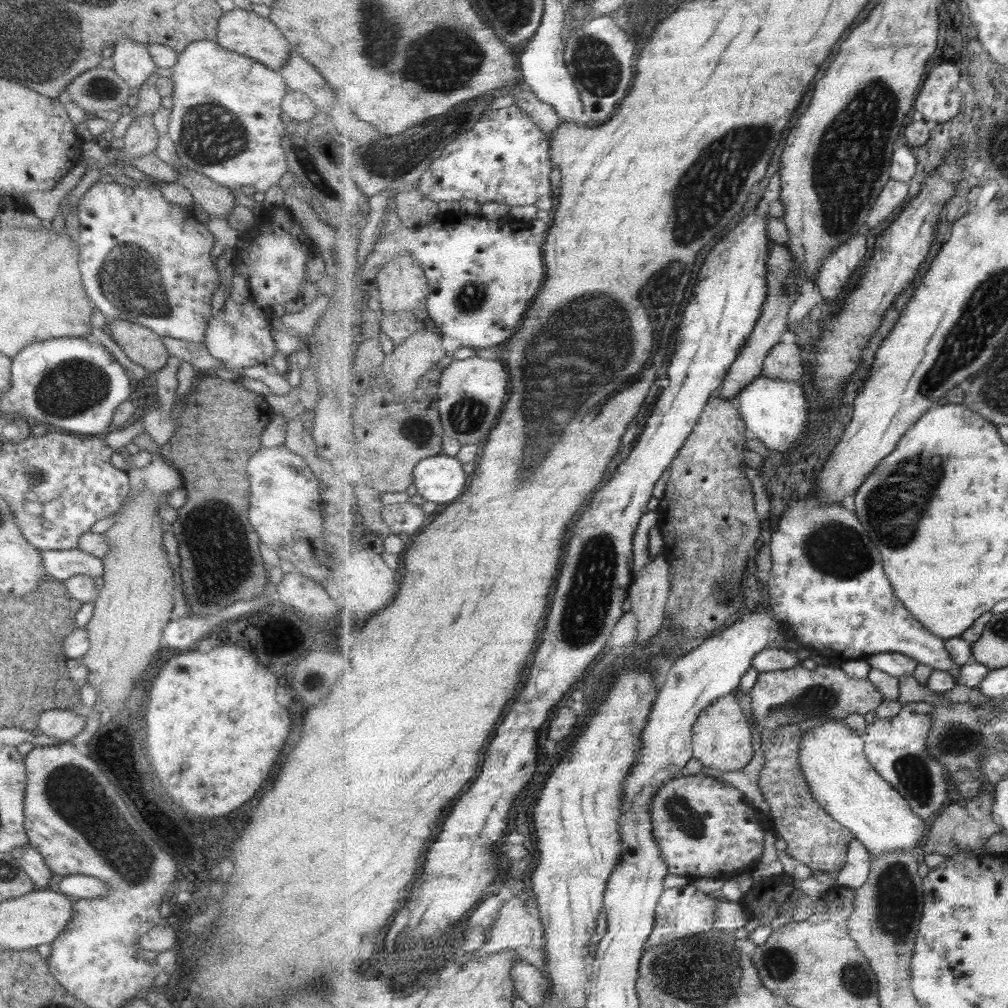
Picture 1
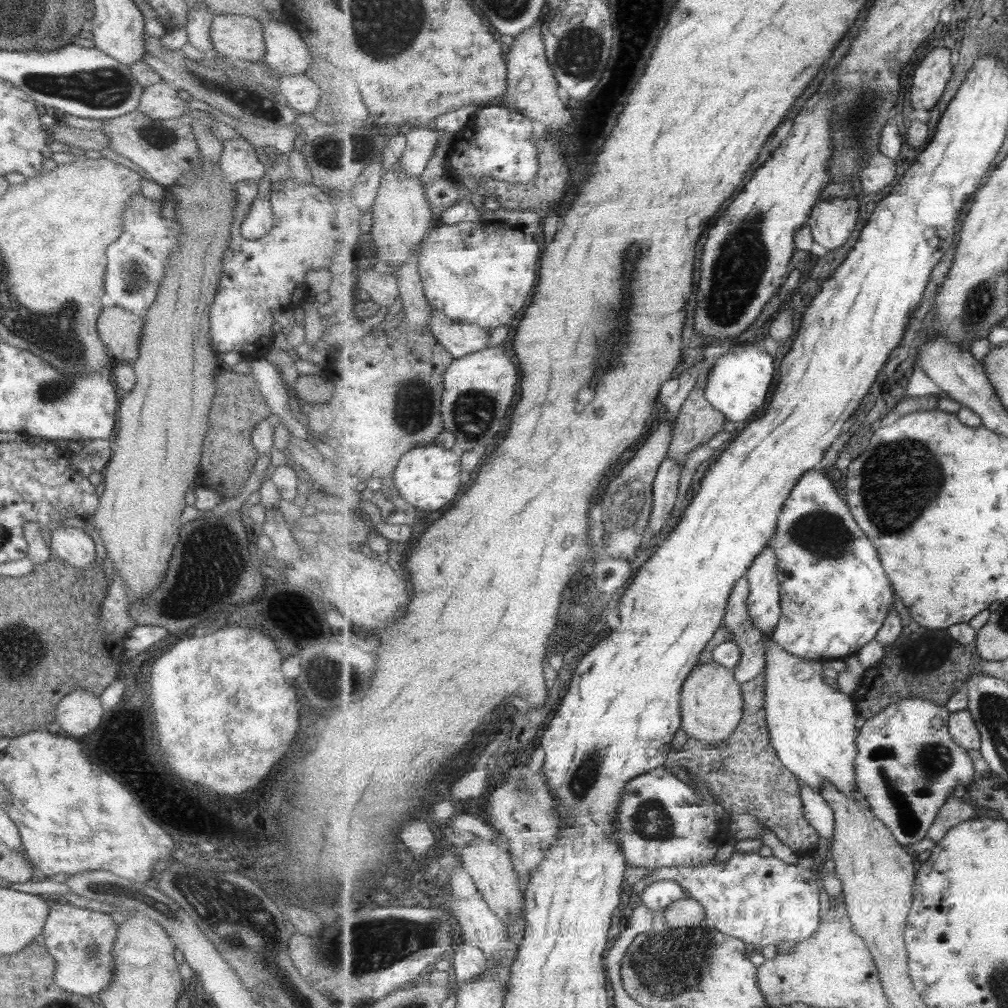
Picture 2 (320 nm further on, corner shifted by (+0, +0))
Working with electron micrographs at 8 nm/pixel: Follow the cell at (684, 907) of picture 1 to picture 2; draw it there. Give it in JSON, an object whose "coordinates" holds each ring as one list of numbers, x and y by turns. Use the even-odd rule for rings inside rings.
{"coordinates":[[658,880,648,884,635,902,649,906,656,915,664,915,669,905,683,900,686,896,688,894,679,882]]}

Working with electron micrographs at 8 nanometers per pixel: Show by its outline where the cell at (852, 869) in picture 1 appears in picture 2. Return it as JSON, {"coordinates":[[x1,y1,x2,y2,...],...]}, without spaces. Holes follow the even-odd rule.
{"coordinates":[[801,782,799,784,799,794,803,802,803,814,808,819,811,826,819,830,820,836,823,836,832,842,832,836,835,832,835,811,833,807,825,800,825,797,812,786]]}

